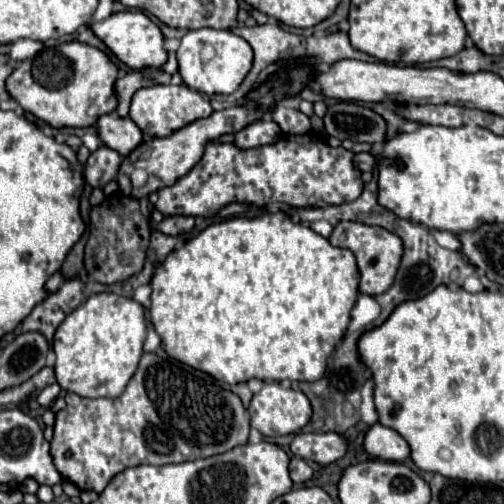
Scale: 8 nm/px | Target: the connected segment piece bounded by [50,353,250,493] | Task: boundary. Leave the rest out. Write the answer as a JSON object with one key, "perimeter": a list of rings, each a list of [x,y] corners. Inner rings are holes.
{"perimeter":[[[144,353],[142,359],[140,359],[140,365],[138,365],[138,371],[134,373],[134,377],[130,379],[126,391],[116,397],[116,399],[86,399],[86,397],[80,397],[76,393],[68,393],[66,395],[66,409],[58,411],[56,413],[56,423],[54,423],[54,439],[52,439],[52,457],[54,457],[54,463],[62,475],[64,481],[70,481],[74,483],[78,489],[82,491],[96,491],[96,493],[102,493],[108,485],[108,481],[112,481],[112,477],[128,467],[138,467],[142,463],[150,463],[150,465],[166,465],[166,463],[184,463],[184,461],[196,461],[196,459],[202,459],[202,457],[212,457],[212,455],[218,455],[218,453],[224,453],[224,451],[230,451],[234,449],[236,445],[244,445],[248,443],[248,431],[250,431],[250,417],[248,417],[248,411],[244,409],[242,401],[238,395],[234,395],[232,391],[226,391],[222,389],[220,385],[216,385],[216,381],[198,371],[198,369],[192,369],[176,359],[162,359],[158,357],[156,353]]]}

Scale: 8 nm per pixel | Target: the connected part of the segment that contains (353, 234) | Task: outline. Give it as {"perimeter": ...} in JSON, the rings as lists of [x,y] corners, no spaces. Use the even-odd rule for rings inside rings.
{"perimeter":[[[340,221],[330,235],[330,243],[336,247],[350,249],[354,253],[358,269],[360,269],[360,293],[376,297],[376,295],[388,291],[388,287],[392,285],[394,275],[398,271],[402,253],[404,253],[400,237],[396,237],[394,233],[390,233],[382,227],[372,227],[372,225],[364,225],[364,223],[356,223],[356,221]]]}

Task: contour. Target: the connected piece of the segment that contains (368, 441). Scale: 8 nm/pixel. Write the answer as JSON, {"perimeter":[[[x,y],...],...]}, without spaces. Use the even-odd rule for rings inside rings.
{"perimeter":[[[380,423],[372,425],[364,439],[364,449],[386,461],[404,461],[410,455],[410,447],[394,429],[384,427]]]}

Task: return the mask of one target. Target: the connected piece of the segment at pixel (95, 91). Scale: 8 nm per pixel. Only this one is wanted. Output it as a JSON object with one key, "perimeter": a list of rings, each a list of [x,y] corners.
{"perimeter":[[[72,41],[58,47],[48,47],[36,57],[18,63],[6,81],[6,89],[22,109],[52,127],[92,127],[100,116],[116,109],[116,79],[118,67],[104,51]]]}

